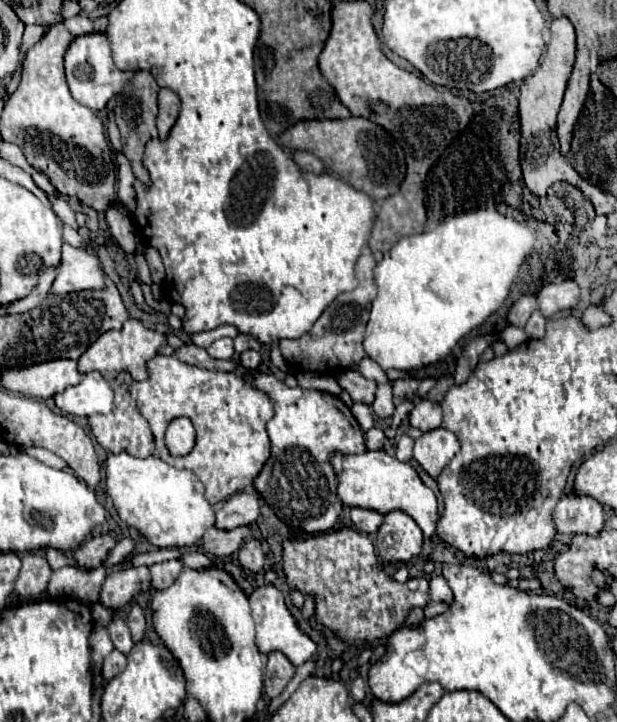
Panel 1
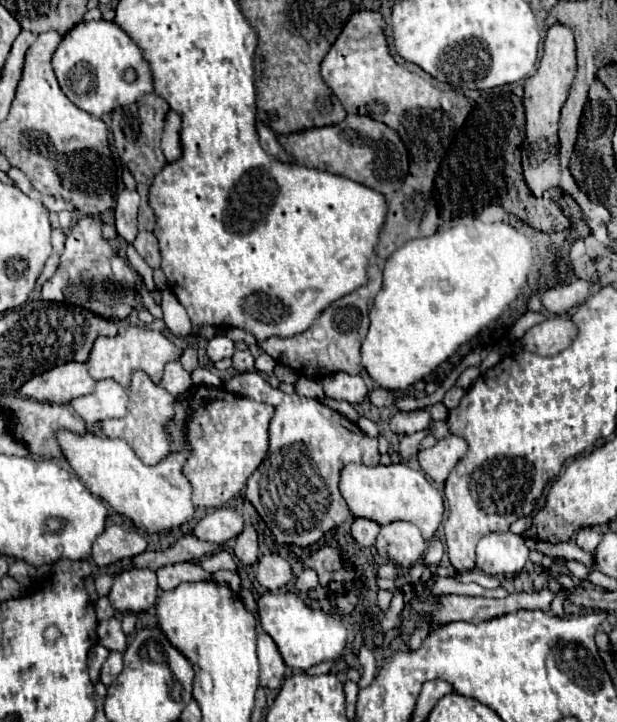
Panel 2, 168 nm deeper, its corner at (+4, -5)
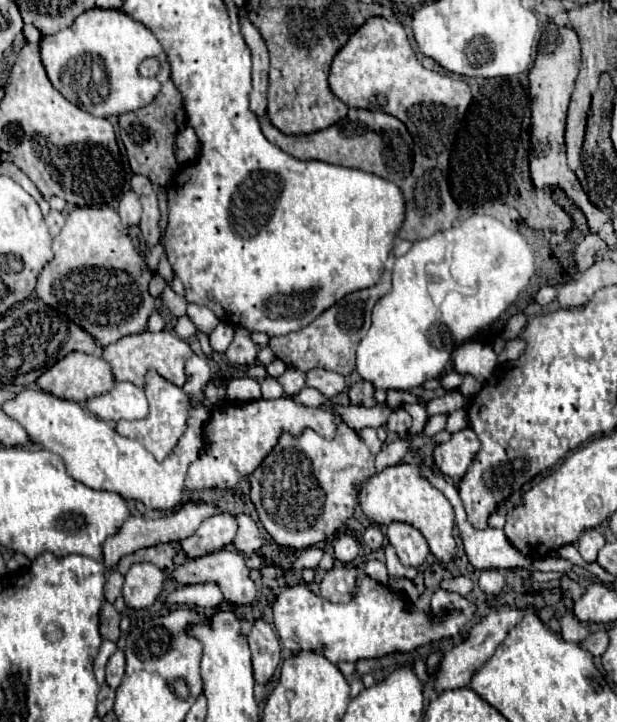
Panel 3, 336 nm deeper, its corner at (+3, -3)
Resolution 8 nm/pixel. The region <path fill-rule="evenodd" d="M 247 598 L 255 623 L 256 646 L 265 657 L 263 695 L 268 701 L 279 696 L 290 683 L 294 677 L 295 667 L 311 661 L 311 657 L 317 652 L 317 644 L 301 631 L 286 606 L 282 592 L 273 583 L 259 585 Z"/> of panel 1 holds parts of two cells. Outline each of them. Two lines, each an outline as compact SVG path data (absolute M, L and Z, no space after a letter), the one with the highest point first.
M259 585L247 598L255 623L256 646L264 657L272 652L281 652L295 667L311 661L311 657L317 652L317 644L301 631L276 585Z
M272 652L265 656L265 667L263 673L263 695L264 699L279 696L294 677L295 666L281 652Z

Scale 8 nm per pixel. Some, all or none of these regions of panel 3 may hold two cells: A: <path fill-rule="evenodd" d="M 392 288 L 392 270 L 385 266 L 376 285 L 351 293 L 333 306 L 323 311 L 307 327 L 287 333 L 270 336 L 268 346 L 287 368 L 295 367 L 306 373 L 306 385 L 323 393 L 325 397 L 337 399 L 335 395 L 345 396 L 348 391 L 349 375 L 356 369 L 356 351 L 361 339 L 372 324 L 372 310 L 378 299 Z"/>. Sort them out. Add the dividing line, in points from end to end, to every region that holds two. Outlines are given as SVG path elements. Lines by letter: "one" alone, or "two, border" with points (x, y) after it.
A: two, border (306, 373), (312, 368), (325, 368), (338, 372), (346, 379)

